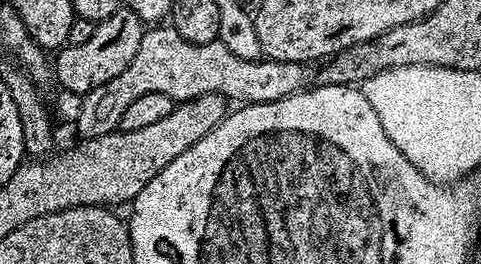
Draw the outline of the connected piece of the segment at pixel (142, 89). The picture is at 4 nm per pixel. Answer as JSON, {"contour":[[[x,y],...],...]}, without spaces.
{"contour":[[[152,27],[145,32],[142,47],[138,47],[138,55],[134,55],[134,63],[130,63],[118,79],[106,83],[106,87],[83,94],[81,101],[84,102],[80,105],[76,125],[80,128],[81,138],[90,141],[110,135],[119,130],[122,115],[126,115],[128,108],[146,95],[170,95],[170,99],[177,103],[193,101],[202,95],[218,95],[232,103],[240,101],[236,103],[241,106],[278,103],[295,93],[305,92],[309,88],[308,80],[311,77],[313,80],[312,71],[309,66],[298,63],[238,59],[234,51],[219,41],[195,45],[186,43],[174,28]]]}

